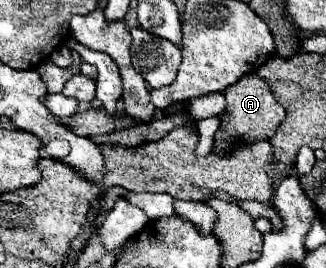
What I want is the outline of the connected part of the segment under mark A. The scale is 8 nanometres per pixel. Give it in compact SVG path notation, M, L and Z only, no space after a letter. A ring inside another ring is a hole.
M246 75L242 77L240 81L236 81L234 85L230 85L226 91L226 111L222 113L224 117L220 119L222 125L216 133L216 139L214 139L214 147L216 147L216 153L224 153L230 145L234 145L238 139L242 137L250 137L250 139L270 139L270 135L278 129L278 125L284 121L286 117L286 111L284 107L274 99L274 95L270 93L270 87L266 81L262 81L260 77L256 79L256 75Z

